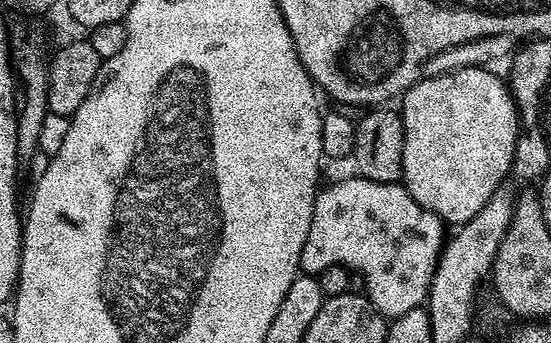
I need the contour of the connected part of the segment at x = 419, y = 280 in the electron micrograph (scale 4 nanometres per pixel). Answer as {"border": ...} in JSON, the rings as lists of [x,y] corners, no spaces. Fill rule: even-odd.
{"border":[[[360,176],[352,177],[331,183],[326,190],[325,187],[318,189],[313,215],[309,218],[311,228],[307,232],[307,244],[303,244],[301,253],[301,270],[309,276],[321,276],[332,266],[358,270],[365,274],[363,290],[373,307],[386,319],[392,320],[403,316],[403,312],[411,312],[411,308],[426,305],[433,274],[447,238],[446,227],[435,212],[415,201],[401,182],[376,182]]]}

